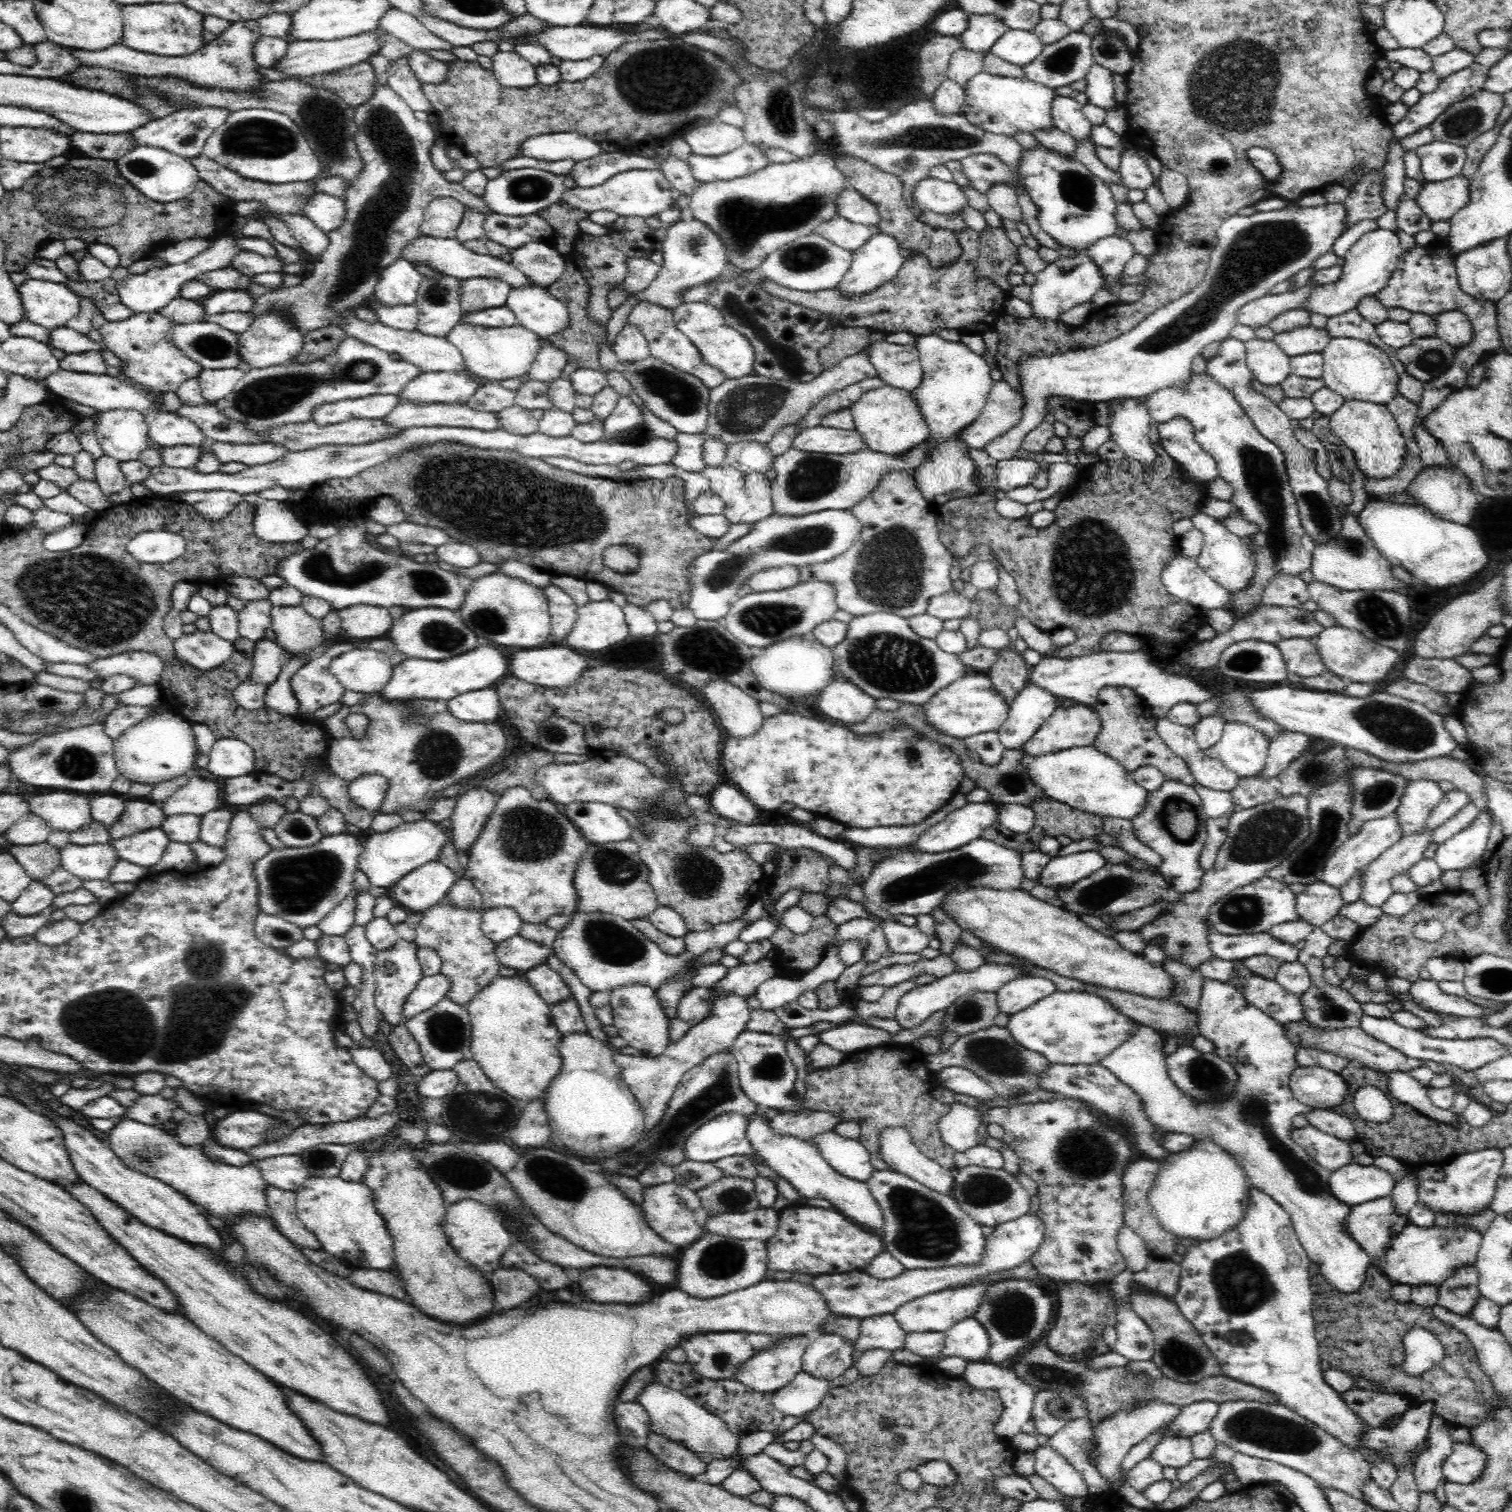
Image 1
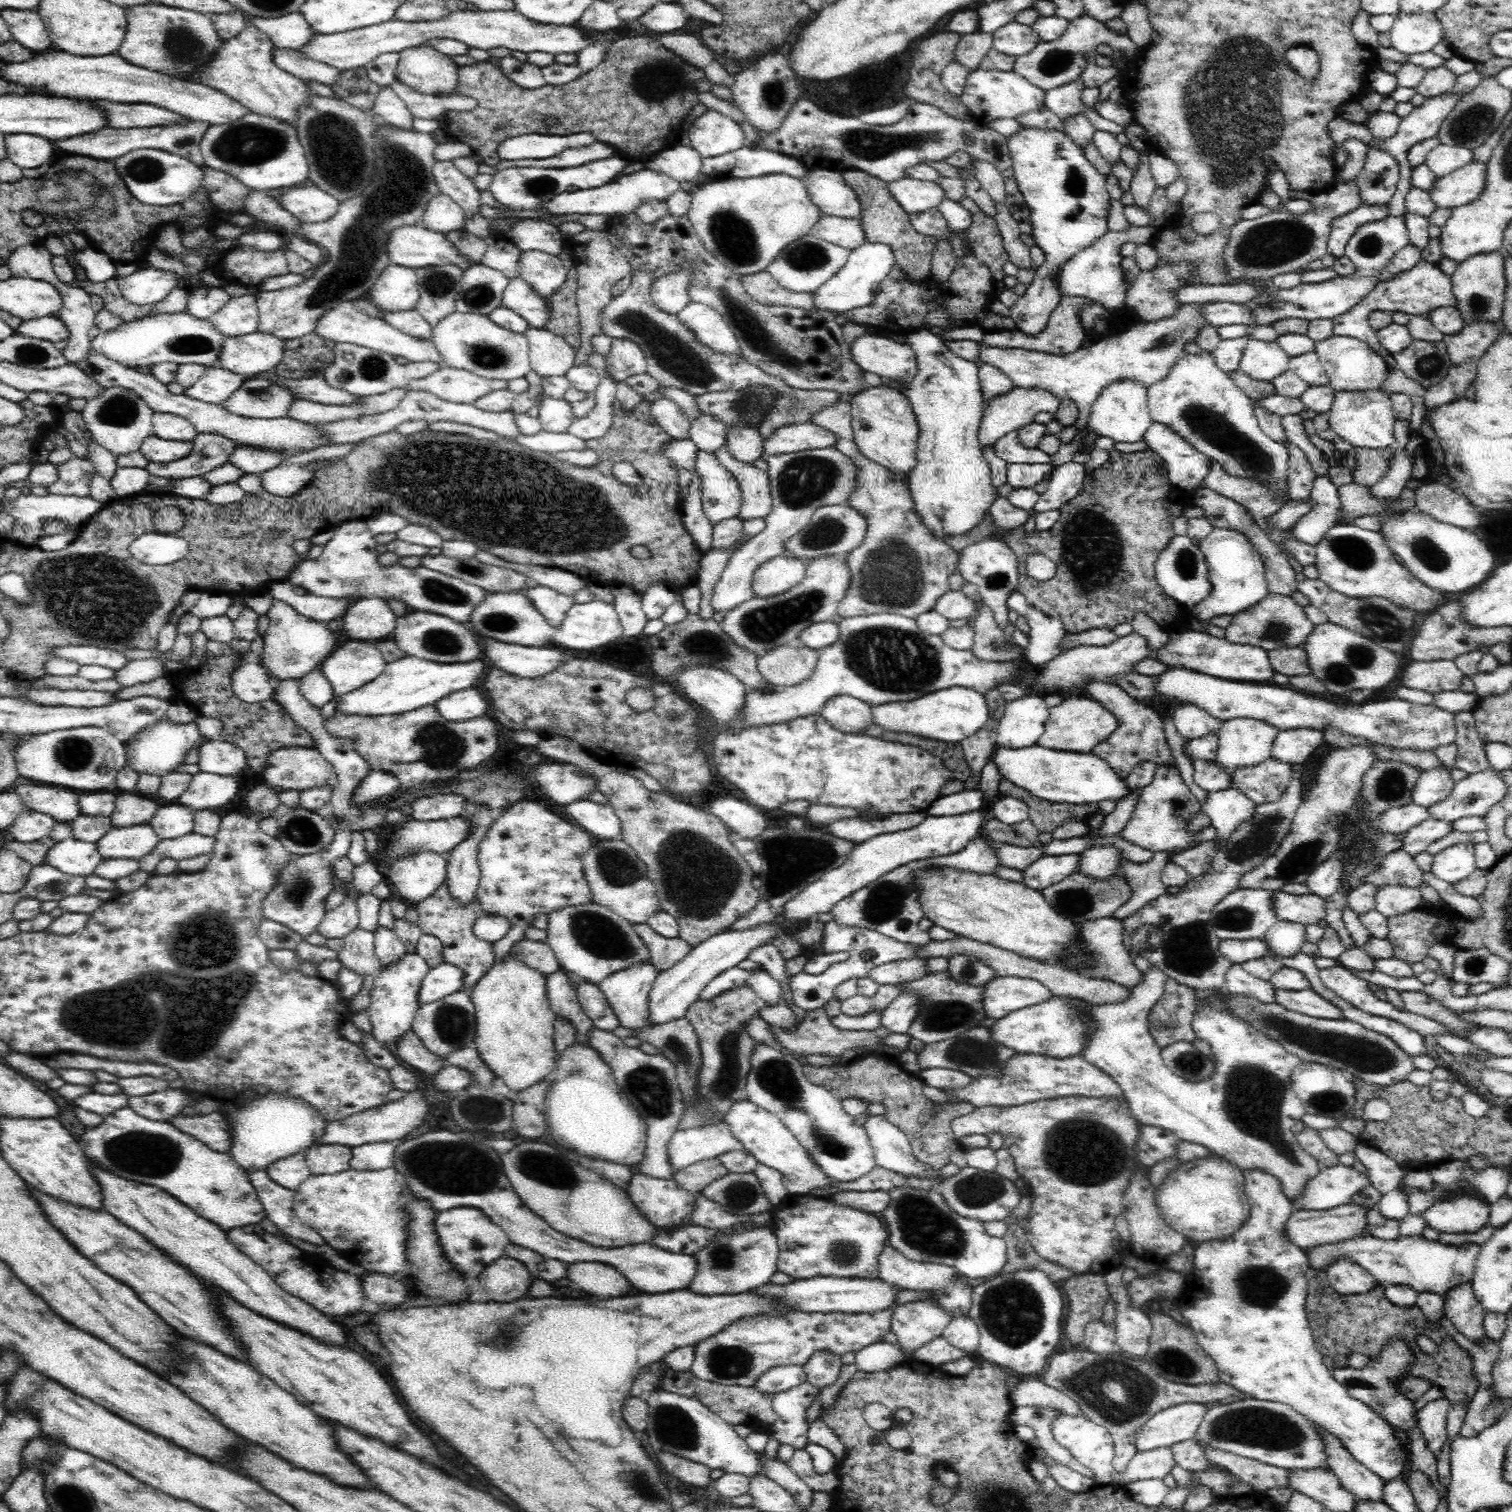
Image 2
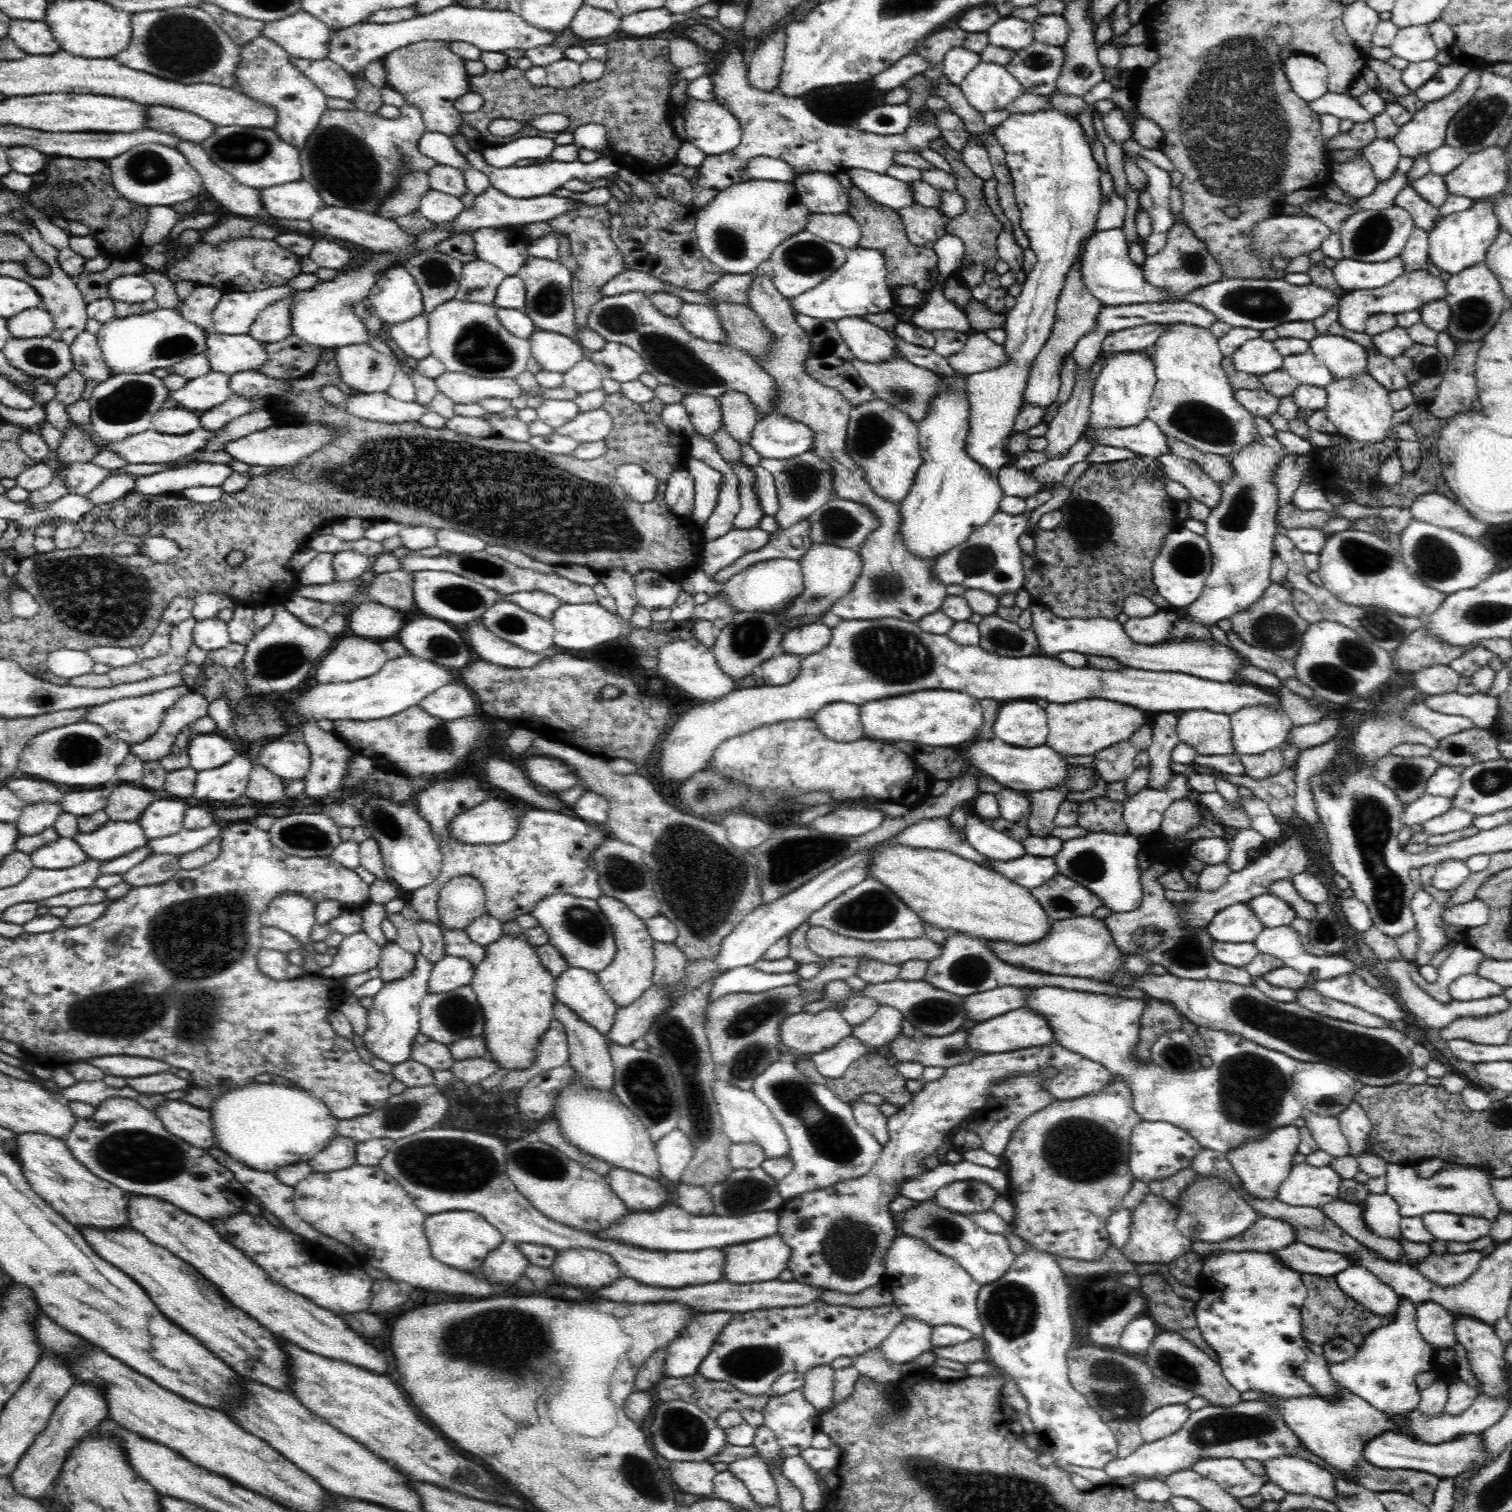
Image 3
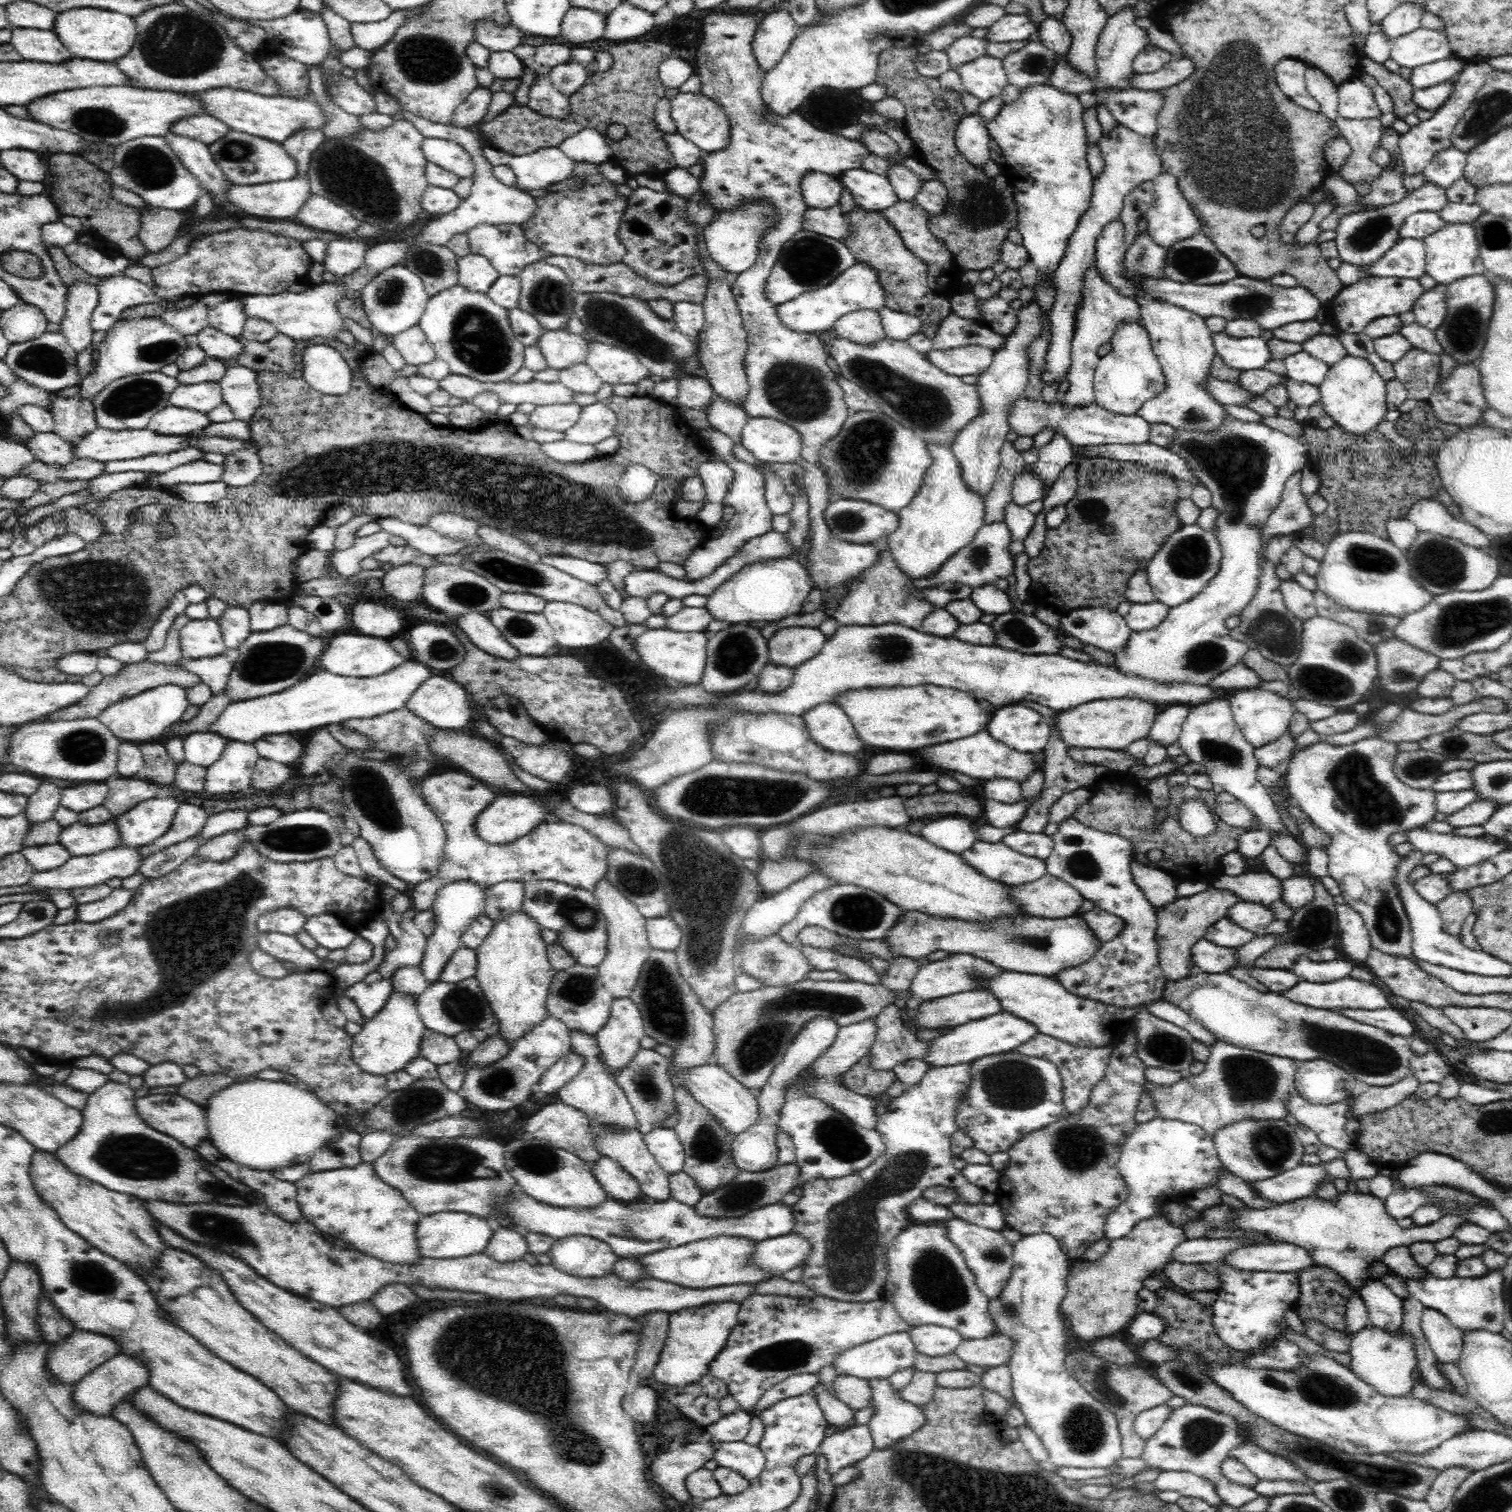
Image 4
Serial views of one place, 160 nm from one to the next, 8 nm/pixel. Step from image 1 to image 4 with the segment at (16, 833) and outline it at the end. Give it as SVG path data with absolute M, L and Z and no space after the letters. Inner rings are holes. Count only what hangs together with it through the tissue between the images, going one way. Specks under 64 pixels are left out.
M42 782L39 789L28 797L23 814L30 821L30 826L54 818L56 809L61 805L62 786Z

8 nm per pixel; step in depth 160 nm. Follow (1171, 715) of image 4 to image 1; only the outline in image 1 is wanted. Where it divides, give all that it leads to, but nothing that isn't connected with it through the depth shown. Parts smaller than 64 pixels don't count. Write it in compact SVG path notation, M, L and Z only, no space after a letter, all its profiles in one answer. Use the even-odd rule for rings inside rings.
M1167 780L1158 790L1149 794L1144 812L1131 821L1140 842L1160 855L1160 866L1156 870L1162 873L1175 891L1182 894L1197 891L1201 885L1205 870L1199 860L1207 841L1208 820L1201 798L1193 786Z

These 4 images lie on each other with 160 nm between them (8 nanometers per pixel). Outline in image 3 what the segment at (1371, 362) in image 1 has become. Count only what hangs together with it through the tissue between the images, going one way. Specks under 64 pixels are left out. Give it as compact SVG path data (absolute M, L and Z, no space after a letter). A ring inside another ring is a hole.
M1326 334L1309 340L1309 348L1332 373L1334 380L1368 375L1367 350L1352 339Z

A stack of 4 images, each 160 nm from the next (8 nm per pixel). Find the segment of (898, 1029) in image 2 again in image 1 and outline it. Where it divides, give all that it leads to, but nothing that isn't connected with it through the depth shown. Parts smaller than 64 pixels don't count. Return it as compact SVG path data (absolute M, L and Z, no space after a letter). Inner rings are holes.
M1025 958L1014 959L1010 964L994 964L993 962L984 962L982 966L974 968L972 972L954 971L952 974L941 976L934 982L925 985L918 985L912 990L902 995L896 1009L896 1022L902 1029L912 1029L924 1023L926 1018L934 1015L936 1012L944 1011L955 1000L973 992L996 992L1002 986L1008 984L1011 980L1026 977L1032 967L1036 967Z

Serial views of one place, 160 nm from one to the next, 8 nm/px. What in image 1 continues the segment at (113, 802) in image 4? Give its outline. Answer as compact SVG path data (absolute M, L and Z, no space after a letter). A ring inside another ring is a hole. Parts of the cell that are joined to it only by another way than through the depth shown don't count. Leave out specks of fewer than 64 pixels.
M148 800L125 801L125 810L122 818L118 819L111 827L108 828L108 834L112 840L120 840L129 836L137 835L139 832L150 830L151 828L162 828L165 815L159 804L152 803Z

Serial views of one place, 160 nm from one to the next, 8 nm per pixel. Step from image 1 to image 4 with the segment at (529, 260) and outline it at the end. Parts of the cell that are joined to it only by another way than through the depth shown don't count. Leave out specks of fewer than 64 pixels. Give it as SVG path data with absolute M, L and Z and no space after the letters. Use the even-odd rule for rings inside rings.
M540 260L528 264L518 278L521 282L519 307L536 317L540 327L547 331L567 330L567 322L573 315L575 295L567 274L560 267Z

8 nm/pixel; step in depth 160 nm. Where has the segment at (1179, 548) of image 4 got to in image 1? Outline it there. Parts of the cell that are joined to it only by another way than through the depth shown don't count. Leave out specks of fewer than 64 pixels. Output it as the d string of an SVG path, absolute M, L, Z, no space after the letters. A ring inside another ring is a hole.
M1180 552L1164 568L1162 584L1176 599L1192 604L1202 612L1224 609L1229 602L1229 592Z

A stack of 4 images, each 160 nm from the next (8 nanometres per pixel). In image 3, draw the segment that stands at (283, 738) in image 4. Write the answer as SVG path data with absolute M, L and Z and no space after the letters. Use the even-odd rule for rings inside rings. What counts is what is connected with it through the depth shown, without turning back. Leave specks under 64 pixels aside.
M270 741L259 751L259 764L288 783L304 779L310 763L311 754L304 742Z

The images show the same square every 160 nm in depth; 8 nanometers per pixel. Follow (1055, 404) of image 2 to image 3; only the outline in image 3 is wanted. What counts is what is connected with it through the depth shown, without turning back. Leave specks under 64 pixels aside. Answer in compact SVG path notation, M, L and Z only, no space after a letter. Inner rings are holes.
M1076 257L1071 269L1066 275L1064 288L1061 290L1057 302L1057 311L1053 324L1052 334L1041 348L1036 360L1031 366L1029 376L1022 394L1022 404L1018 408L1018 412L1022 407L1034 405L1044 409L1054 404L1059 395L1061 386L1060 366L1064 362L1064 356L1078 343L1078 340L1086 334L1090 334L1095 329L1097 316L1101 309L1101 302L1092 296L1092 293L1084 287L1082 283L1082 275L1080 275L1080 257Z

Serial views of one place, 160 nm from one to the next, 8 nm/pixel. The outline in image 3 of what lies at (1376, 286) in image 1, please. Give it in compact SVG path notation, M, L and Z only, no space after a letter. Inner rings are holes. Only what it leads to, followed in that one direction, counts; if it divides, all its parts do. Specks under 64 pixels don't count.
M1400 207L1367 210L1342 220L1339 228L1342 252L1361 261L1384 261L1399 256L1414 230L1412 217ZM1222 278L1205 287L1188 293L1185 300L1213 312L1220 321L1230 326L1264 331L1276 329L1285 322L1313 322L1333 308L1338 308L1341 294L1334 294L1327 288L1307 284L1294 286L1285 279L1226 279Z

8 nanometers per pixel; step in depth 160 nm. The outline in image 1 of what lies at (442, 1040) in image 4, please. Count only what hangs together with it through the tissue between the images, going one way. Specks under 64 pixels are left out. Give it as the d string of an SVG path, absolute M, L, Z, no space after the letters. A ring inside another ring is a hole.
M405 1024L392 1027L388 1039L396 1056L404 1066L408 1067L408 1070L414 1077L424 1077L429 1072L428 1066L422 1059L420 1048L406 1029Z

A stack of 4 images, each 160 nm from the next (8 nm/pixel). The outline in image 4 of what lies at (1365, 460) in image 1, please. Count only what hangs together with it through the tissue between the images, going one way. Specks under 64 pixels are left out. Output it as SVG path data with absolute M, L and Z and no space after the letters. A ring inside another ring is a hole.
M1346 355L1341 361L1334 363L1329 368L1324 382L1319 386L1319 391L1323 409L1335 424L1340 425L1346 432L1365 435L1376 429L1378 424L1386 421L1386 413L1390 408L1386 400L1387 382L1376 372L1374 366L1364 359Z

